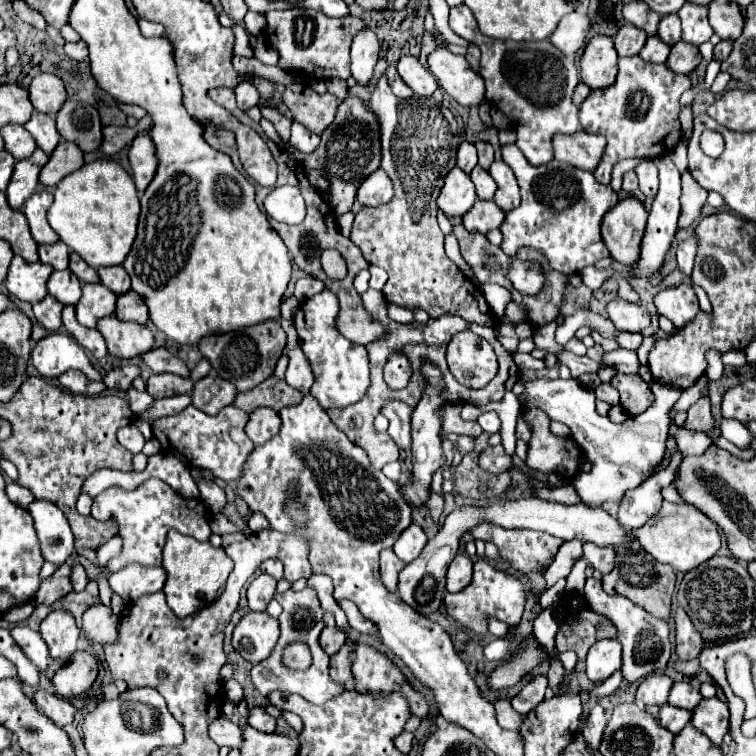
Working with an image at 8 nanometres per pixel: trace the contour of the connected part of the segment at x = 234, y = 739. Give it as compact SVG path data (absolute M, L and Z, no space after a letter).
M218 717L210 723L208 727L208 735L210 739L216 743L216 745L228 745L228 747L240 747L240 741L242 741L242 731L236 723L224 719L224 717Z

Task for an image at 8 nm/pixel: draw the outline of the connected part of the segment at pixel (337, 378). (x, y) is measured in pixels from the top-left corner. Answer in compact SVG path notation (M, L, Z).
M322 291L310 299L306 299L294 315L294 325L300 337L300 347L310 361L314 373L312 395L318 399L322 409L342 409L348 403L356 403L364 397L370 387L370 371L368 371L368 355L364 345L350 343L342 337L334 325L334 317L338 315L338 301L332 291Z

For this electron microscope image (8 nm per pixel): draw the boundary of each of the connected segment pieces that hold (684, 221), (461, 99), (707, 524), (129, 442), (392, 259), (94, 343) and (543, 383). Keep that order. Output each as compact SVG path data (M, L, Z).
M689 171L682 174L681 177L682 195L681 195L681 214L680 214L680 227L688 227L692 225L698 215L700 215L700 209L708 197L708 191L706 189L700 189L700 185L692 179Z
M438 47L434 53L430 53L428 63L440 87L462 107L478 107L484 101L484 79L472 71L462 55L454 55L448 49Z
M662 503L662 509L654 521L648 521L644 527L630 533L632 537L640 539L640 545L660 563L672 565L676 571L690 571L700 563L714 557L720 549L720 529L718 525L700 513L694 505L676 505L676 503Z
M126 425L126 427L122 427L122 429L118 431L118 441L120 441L128 451L132 451L132 453L140 453L142 447L144 447L144 443L146 443L146 439L142 437L142 433L138 431L136 425Z
M384 75L378 79L372 97L370 97L370 107L380 119L380 141L382 141L382 169L388 173L388 177L394 183L394 197L390 203L380 205L380 207L363 206L352 225L352 243L360 247L364 259L372 265L378 265L386 269L388 281L382 289L386 301L396 303L400 307L412 309L412 307L422 307L432 319L444 315L444 313L456 313L462 319L478 325L488 325L492 323L496 327L496 317L492 315L482 291L474 287L474 283L460 273L454 261L444 251L444 233L438 227L436 221L436 199L438 193L444 185L444 177L456 167L456 149L460 145L458 137L458 125L456 119L452 119L450 109L434 101L432 97L418 97L418 103L404 103L398 99L388 85L388 79Z
M66 305L64 311L62 311L62 321L64 321L64 327L68 329L68 333L84 347L88 349L96 359L102 359L106 355L106 341L104 337L100 335L98 329L88 329L88 327L82 327L78 321L76 321L76 311L72 305Z
M534 379L524 381L524 393L520 395L522 407L532 405L548 413L550 419L570 427L572 439L582 447L584 455L592 461L588 473L578 473L570 479L580 501L588 507L602 507L606 503L620 503L626 491L640 487L644 479L652 477L666 457L666 433L668 433L668 409L680 399L680 387L668 387L652 383L656 389L656 403L636 417L628 417L624 423L612 423L608 417L596 413L594 391L582 385L578 379Z

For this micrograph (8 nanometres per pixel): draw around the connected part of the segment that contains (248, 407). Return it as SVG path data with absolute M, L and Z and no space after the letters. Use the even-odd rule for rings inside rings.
M270 377L264 383L260 383L260 387L254 387L248 393L238 393L234 407L246 413L252 413L258 407L270 407L270 409L280 411L284 405L298 403L300 399L302 399L300 391L292 389L286 381Z

